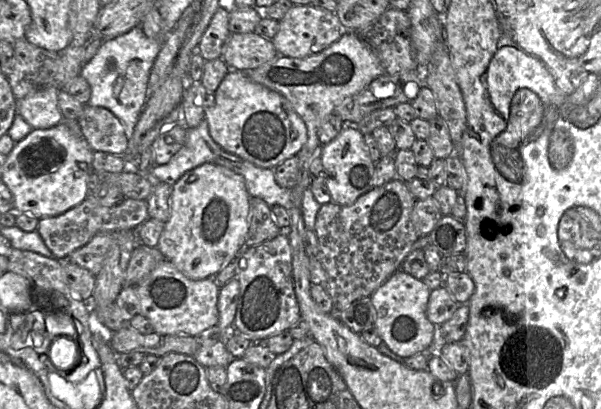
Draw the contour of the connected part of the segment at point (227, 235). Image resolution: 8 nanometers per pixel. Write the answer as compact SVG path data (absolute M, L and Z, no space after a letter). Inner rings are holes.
M204 163L185 172L173 185L171 210L164 223L157 249L186 277L192 280L214 278L245 247L248 231L249 194L244 179L236 172L213 163Z

